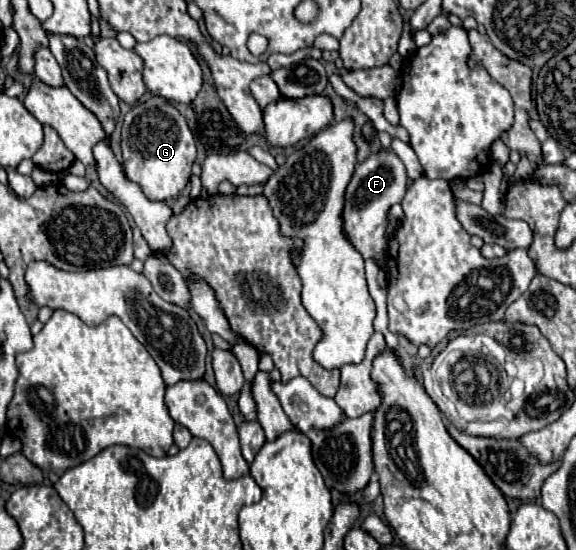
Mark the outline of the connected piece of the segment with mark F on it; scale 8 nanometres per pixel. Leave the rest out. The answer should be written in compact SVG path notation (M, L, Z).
M373 153L361 165L355 167L351 183L345 191L345 205L343 205L343 231L347 231L347 239L363 257L383 259L387 255L387 209L393 203L401 203L405 195L407 173L401 159L389 153Z

